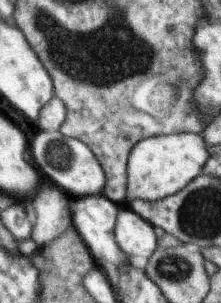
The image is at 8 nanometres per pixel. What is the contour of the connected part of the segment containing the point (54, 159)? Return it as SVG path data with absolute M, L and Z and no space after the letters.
M35 129L37 136L31 140L31 158L41 170L49 184L59 186L71 196L86 197L101 194L105 177L95 155L80 140L63 136L58 130L53 132Z

